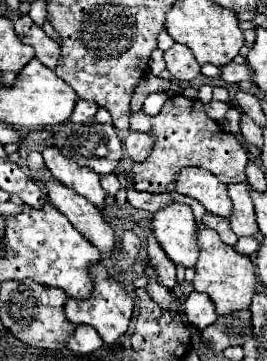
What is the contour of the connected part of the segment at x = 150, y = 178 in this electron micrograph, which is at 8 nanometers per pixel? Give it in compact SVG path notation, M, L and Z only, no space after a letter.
M173 94L157 116L147 116L143 112L131 114L131 130L155 132L155 146L149 158L141 164L133 164L131 180L135 190L145 190L151 194L173 192L175 178L183 166L201 166L213 172L221 182L243 182L245 166L249 162L247 150L241 146L235 134L221 130L221 126L205 114L203 102L185 98L183 94Z

